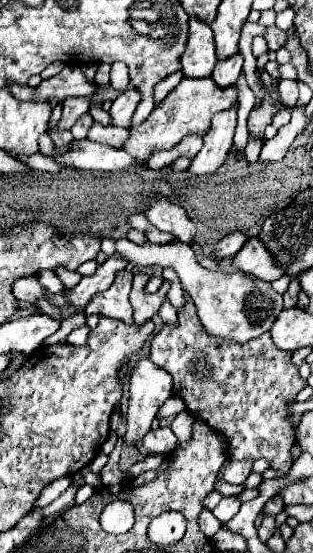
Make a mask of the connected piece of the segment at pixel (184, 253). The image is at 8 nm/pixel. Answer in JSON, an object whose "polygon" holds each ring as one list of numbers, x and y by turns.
{"polygon":[[115,239,115,253,119,253,125,261,139,265,139,267,159,265,163,269,165,267,173,269,177,273,177,277,181,279,185,293,193,299,199,321,203,323,205,331,211,337,231,339,235,343,247,343,249,339,255,339,255,337,267,333,271,329,275,317,283,309,281,295,277,291,273,291,267,281,251,283,249,277,241,271,233,271,233,273,209,271,197,263,193,249,179,239,173,239,171,243,163,243,163,245,155,245,155,243,137,245,129,239]]}

